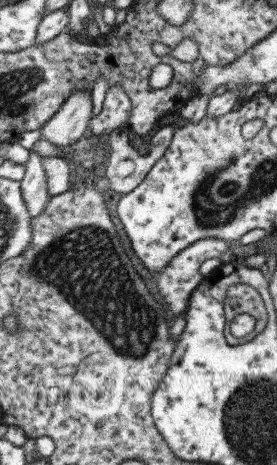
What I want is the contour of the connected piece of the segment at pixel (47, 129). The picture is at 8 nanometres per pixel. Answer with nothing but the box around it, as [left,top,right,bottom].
[41,90,91,147]

